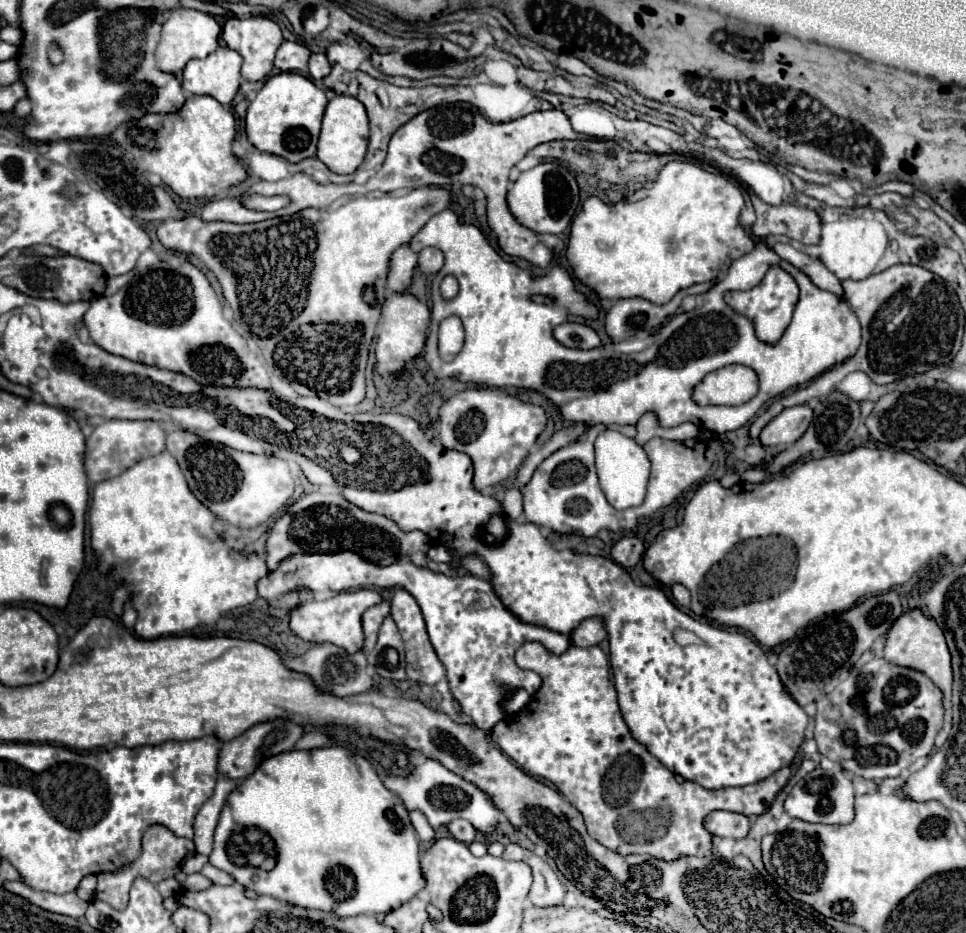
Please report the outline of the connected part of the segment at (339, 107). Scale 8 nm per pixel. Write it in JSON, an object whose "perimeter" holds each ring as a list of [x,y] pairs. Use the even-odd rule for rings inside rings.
{"perimeter":[[[334,96],[324,112],[318,158],[336,174],[352,174],[364,160],[368,146],[368,118],[364,106],[352,96]]]}

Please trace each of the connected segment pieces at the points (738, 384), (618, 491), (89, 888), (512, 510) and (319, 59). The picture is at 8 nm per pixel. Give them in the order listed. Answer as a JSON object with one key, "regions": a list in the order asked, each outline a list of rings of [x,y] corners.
{"regions":[[[[730,364],[710,372],[696,388],[694,400],[706,404],[744,404],[758,392],[758,376],[752,368]]],[[[600,434],[596,438],[596,472],[600,478],[600,486],[606,494],[606,500],[618,508],[632,508],[640,506],[646,496],[648,476],[650,476],[651,464],[640,444],[636,444],[632,438],[626,438],[622,434]]],[[[90,874],[90,876],[86,876],[86,878],[78,884],[76,894],[78,894],[82,900],[92,900],[92,892],[94,892],[94,888],[96,888],[96,876]]],[[[518,486],[506,492],[500,504],[502,504],[502,512],[506,520],[518,520],[522,516],[522,494],[518,492]]],[[[312,54],[310,56],[310,78],[322,80],[328,74],[330,74],[330,62],[326,60],[326,56],[324,54]]]]}

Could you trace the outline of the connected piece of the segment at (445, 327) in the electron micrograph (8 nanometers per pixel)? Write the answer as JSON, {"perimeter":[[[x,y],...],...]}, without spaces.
{"perimeter":[[[444,320],[440,324],[440,356],[454,358],[464,344],[464,326],[460,320]]]}

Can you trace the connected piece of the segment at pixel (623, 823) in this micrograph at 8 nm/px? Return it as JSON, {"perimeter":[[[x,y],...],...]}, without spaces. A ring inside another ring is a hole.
{"perimeter":[[[592,616],[572,630],[570,640],[574,646],[560,656],[550,654],[540,642],[524,642],[516,652],[516,664],[538,672],[544,684],[526,708],[500,720],[492,728],[490,738],[528,774],[552,782],[584,816],[588,834],[620,856],[650,854],[666,862],[684,856],[708,856],[712,852],[712,834],[704,828],[706,814],[716,808],[726,808],[746,816],[764,814],[778,790],[788,782],[790,766],[780,768],[756,784],[740,788],[706,790],[690,780],[678,784],[674,774],[652,756],[644,744],[632,738],[618,708],[608,658],[598,646],[594,646],[604,638],[604,620]],[[658,808],[668,812],[650,818],[652,812],[646,810]]]}

